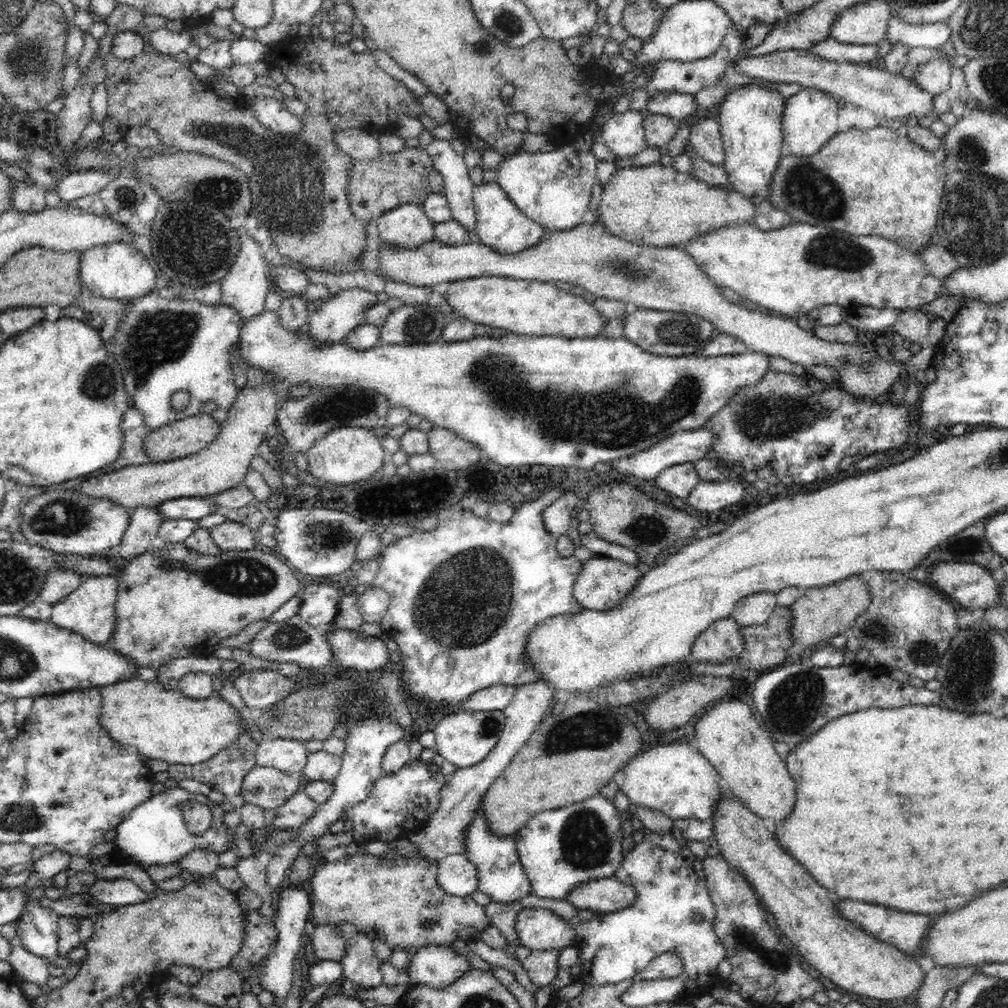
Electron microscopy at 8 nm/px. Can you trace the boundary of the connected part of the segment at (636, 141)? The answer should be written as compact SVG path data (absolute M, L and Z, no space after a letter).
M628 109L622 113L612 113L601 126L602 140L616 157L630 158L647 147L643 127L644 116Z

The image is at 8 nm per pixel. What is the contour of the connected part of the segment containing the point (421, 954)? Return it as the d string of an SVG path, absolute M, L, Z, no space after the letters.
M430 945L413 953L406 983L409 987L446 988L471 970L468 960L450 947Z

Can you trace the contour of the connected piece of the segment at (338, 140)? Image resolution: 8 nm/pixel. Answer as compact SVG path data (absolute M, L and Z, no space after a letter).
M361 128L334 132L334 143L353 160L372 160L380 156L378 136Z

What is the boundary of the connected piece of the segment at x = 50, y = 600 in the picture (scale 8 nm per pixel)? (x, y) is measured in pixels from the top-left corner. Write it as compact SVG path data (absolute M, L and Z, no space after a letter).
M68 568L49 570L39 596L42 602L46 602L50 606L60 604L62 600L80 586L81 581L80 573L74 570Z

